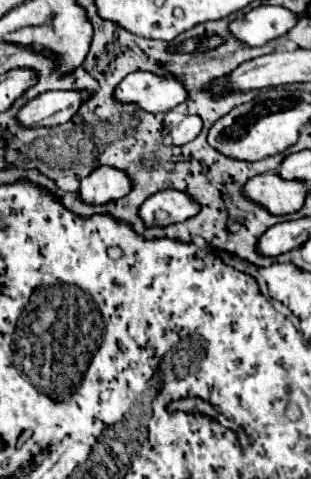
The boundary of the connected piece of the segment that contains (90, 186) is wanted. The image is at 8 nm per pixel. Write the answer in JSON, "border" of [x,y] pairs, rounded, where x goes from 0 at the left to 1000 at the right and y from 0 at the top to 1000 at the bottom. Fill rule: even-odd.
{"border":[[[312,349],[286,370],[254,378],[254,415],[293,428],[331,428],[363,415],[402,411],[421,395],[421,374],[363,349]]]}

